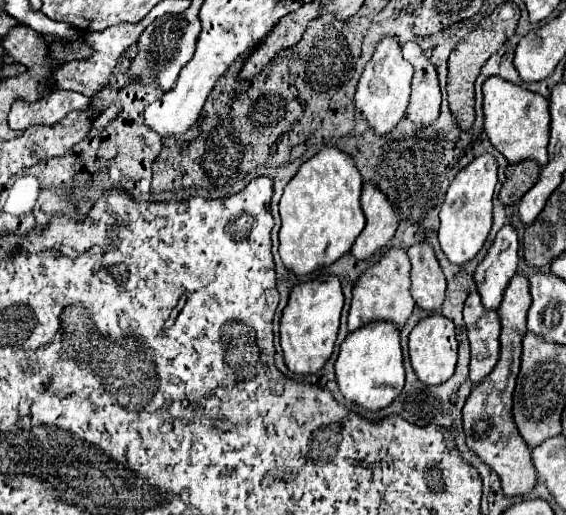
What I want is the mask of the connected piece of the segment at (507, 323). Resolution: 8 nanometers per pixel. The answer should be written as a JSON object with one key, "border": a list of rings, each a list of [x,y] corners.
{"border":[[[516,273],[506,291],[504,299],[498,307],[500,323],[502,323],[502,335],[500,335],[500,361],[496,363],[494,371],[482,379],[480,385],[472,389],[468,395],[468,401],[464,405],[464,433],[466,433],[466,445],[486,463],[490,465],[502,481],[504,495],[526,495],[536,485],[536,469],[530,459],[530,447],[520,437],[516,423],[512,419],[512,393],[516,387],[516,375],[520,371],[520,355],[522,355],[522,337],[526,335],[526,313],[530,307],[530,291],[528,291],[528,279],[526,275]]]}

